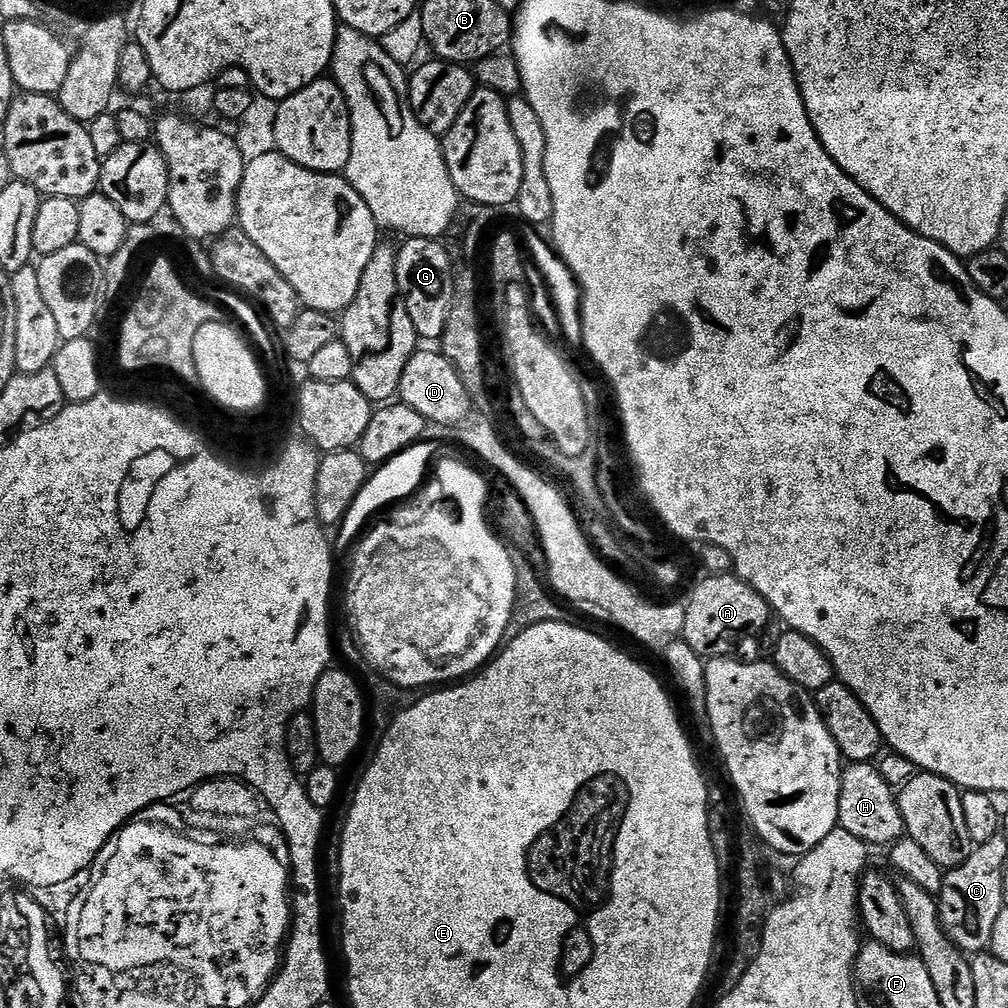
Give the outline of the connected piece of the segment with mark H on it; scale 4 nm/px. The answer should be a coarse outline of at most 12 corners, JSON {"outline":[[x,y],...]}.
{"outline":[[875,763],[841,771],[839,827],[861,845],[905,839]]}

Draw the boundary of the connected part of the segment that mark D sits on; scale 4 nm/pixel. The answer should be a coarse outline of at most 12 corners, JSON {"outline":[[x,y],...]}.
{"outline":[[417,349],[398,396],[427,423],[469,421],[473,398],[438,350]]}

